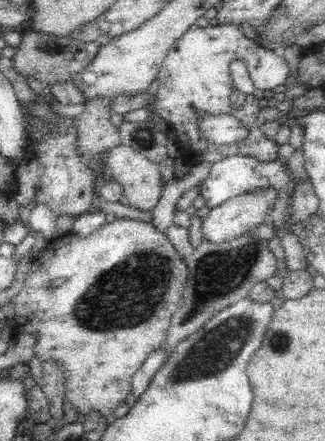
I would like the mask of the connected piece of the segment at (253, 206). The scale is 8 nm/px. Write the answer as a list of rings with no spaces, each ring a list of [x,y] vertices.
[[[272,187],[228,199],[202,219],[202,240],[219,244],[248,233],[265,223],[278,199],[279,192]]]

